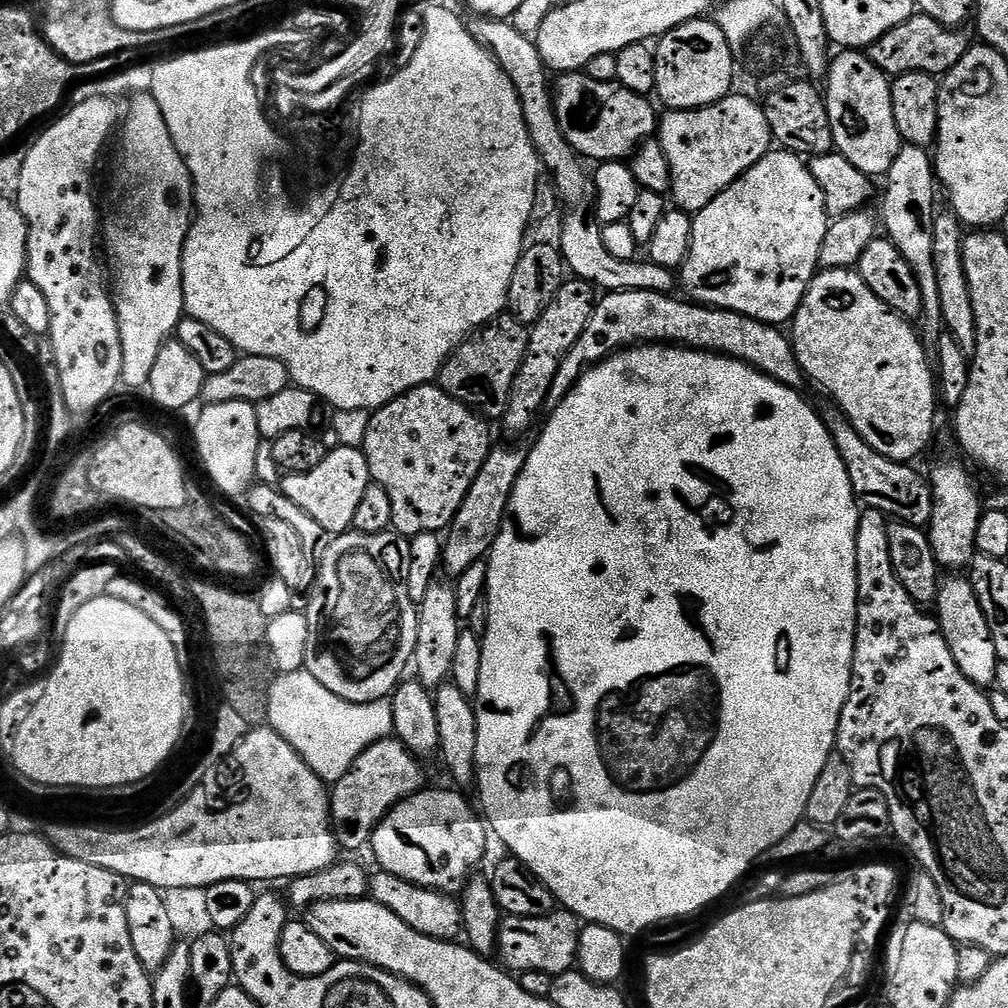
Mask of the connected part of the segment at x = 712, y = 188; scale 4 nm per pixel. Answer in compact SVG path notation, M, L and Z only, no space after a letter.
M729 94L706 108L668 110L659 117L658 139L672 174L670 200L672 196L676 203L673 205L681 212L695 214L710 206L726 186L750 170L773 147L763 107L748 96L736 95Z

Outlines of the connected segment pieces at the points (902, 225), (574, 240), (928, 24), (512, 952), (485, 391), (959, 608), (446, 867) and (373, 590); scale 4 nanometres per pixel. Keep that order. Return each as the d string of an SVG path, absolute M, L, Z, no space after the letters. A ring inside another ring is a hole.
M912 144L903 145L898 154L898 158L894 160L894 165L888 171L888 175L884 178L886 188L882 198L882 214L880 213L880 220L887 239L891 240L900 254L902 254L905 262L911 269L914 270L916 279L918 279L919 290L922 291L923 310L919 314L916 321L917 332L920 336L920 341L923 348L928 352L926 356L926 364L930 368L933 376L938 376L943 373L944 357L938 351L940 345L944 340L944 319L942 318L942 306L939 301L939 291L937 282L937 270L934 268L934 220L936 213L936 192L938 196L938 188L935 179L935 167L933 159L929 151L924 148L915 147Z
M473 15L467 21L468 32L474 42L486 49L500 64L502 71L510 78L520 99L524 121L541 165L550 171L552 182L556 184L559 207L564 214L564 225L560 228L558 247L564 254L567 271L577 280L585 280L604 292L625 292L626 290L654 290L655 292L675 293L678 276L673 269L658 266L651 262L619 260L606 250L602 242L602 225L596 219L596 181L584 169L585 161L570 146L558 126L554 88L548 79L550 73L544 67L536 49L535 39L523 36L508 20L492 20L489 16ZM472 19L472 20L471 20ZM584 163L584 164L583 164Z
M913 14L906 22L894 26L894 30L882 34L882 38L878 38L869 44L866 55L868 60L874 62L874 66L878 66L878 70L882 70L889 78L895 78L907 72L925 72L931 76L943 78L950 70L954 70L954 66L958 66L962 62L962 58L968 52L969 47L970 41L968 41L968 36L964 30L948 28L944 24L938 23L934 18L923 14Z
M553 910L548 916L538 918L505 915L496 936L499 963L512 974L545 972L555 978L564 972L571 972L577 967L581 927L580 917L567 910Z
M507 314L482 325L453 350L451 358L440 369L438 386L450 398L476 409L489 421L503 421L514 378L518 378L518 370L526 358L528 334L525 325Z
M960 574L949 576L952 577L941 583L934 605L934 615L940 621L940 633L946 638L946 646L950 646L950 654L954 654L954 662L958 662L958 670L962 670L962 674L966 674L966 678L979 688L987 689L995 685L996 671L1002 663L1000 655L998 650L994 650L994 638L971 579L964 577L963 580Z
M436 788L433 792L421 790L412 796L401 800L384 815L384 820L377 826L370 841L370 849L376 855L376 860L383 871L394 874L411 884L429 888L435 892L445 894L463 893L464 885L468 883L472 872L484 860L484 851L488 848L490 832L485 821L474 809L468 805L468 800L463 796L463 791L447 792L444 788Z
M349 530L337 535L329 542L325 557L318 563L320 573L316 576L316 592L324 596L324 601L316 608L316 613L308 616L310 638L306 646L304 668L326 690L338 694L338 698L346 698L346 702L365 704L391 697L392 693L405 679L410 665L413 663L418 646L418 630L414 630L414 622L404 622L404 630L398 630L398 642L394 642L394 662L392 662L392 576L398 582L406 582L408 563L410 562L409 537L400 536L397 532L386 531L378 534L362 534Z

